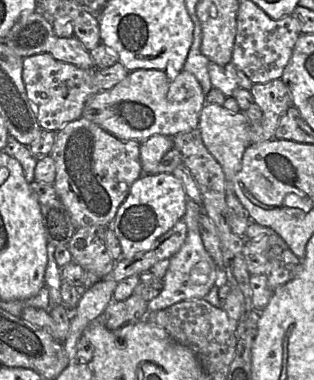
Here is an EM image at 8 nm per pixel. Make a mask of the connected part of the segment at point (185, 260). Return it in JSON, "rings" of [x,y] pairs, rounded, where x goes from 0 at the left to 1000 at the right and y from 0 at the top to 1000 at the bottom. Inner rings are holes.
{"rings":[[[596,518],[592,558],[583,579],[596,592],[596,621],[573,658],[538,679],[538,703],[519,732],[522,753],[503,779],[471,795],[471,821],[525,813],[567,795],[605,787],[650,784],[685,742],[701,739],[694,703],[650,650],[631,576],[643,558],[643,542]]]}

